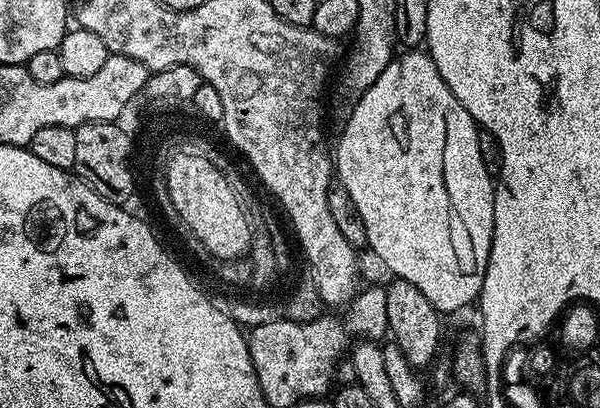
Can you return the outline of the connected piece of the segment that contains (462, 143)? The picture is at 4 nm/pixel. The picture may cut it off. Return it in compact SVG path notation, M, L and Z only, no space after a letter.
M413 48L408 52L401 52L394 57L387 68L383 68L383 76L363 92L363 96L357 102L352 103L349 119L345 122L345 131L335 146L335 174L351 192L351 200L355 200L355 208L359 208L359 216L363 216L363 228L367 228L368 249L390 270L393 278L402 278L419 288L427 300L442 315L448 316L452 310L461 310L478 301L483 288L483 276L487 272L487 260L491 252L491 240L493 239L493 225L495 224L495 204L493 203L493 191L495 178L487 174L483 159L479 154L479 140L477 139L479 127L473 117L455 100L451 88L443 84L443 76L439 76L439 68L431 61L428 53Z

